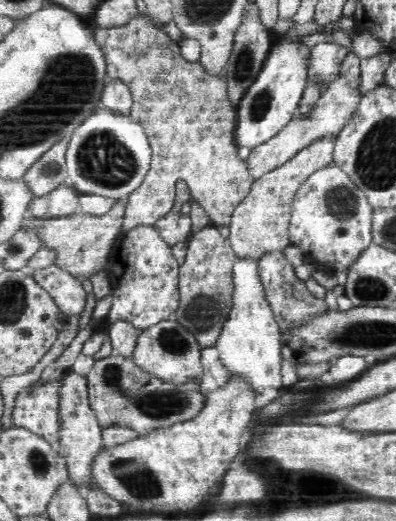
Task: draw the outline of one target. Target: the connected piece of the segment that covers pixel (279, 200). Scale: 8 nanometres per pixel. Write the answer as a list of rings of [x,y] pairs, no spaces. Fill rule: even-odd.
[[[334,140],[317,141],[280,169],[273,169],[273,173],[257,179],[252,192],[237,206],[232,225],[229,227],[228,240],[239,259],[258,259],[264,257],[266,253],[282,253],[286,246],[291,245],[289,226],[294,197],[298,189],[304,186],[311,176],[318,173],[320,169],[334,164],[334,148]]]

